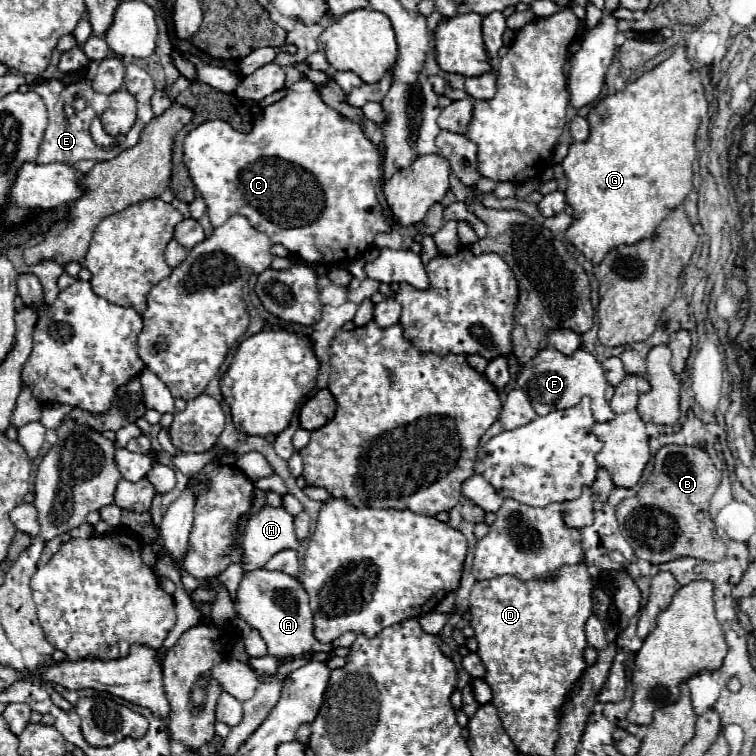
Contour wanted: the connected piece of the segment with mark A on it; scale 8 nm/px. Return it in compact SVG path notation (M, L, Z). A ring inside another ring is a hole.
M254 569L244 573L234 601L236 615L244 619L252 629L258 629L268 645L268 655L278 657L280 663L292 661L306 651L332 651L332 645L322 645L312 635L312 611L308 607L308 595L298 579L280 571Z

